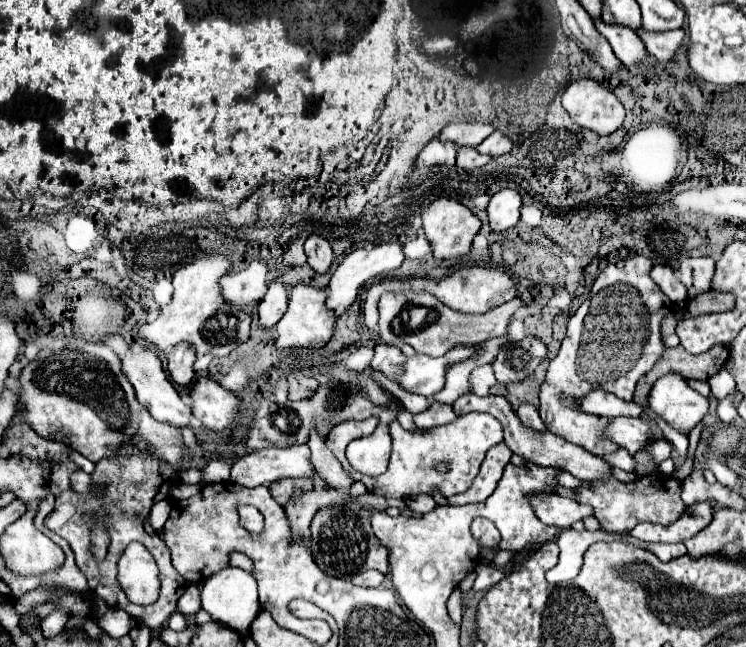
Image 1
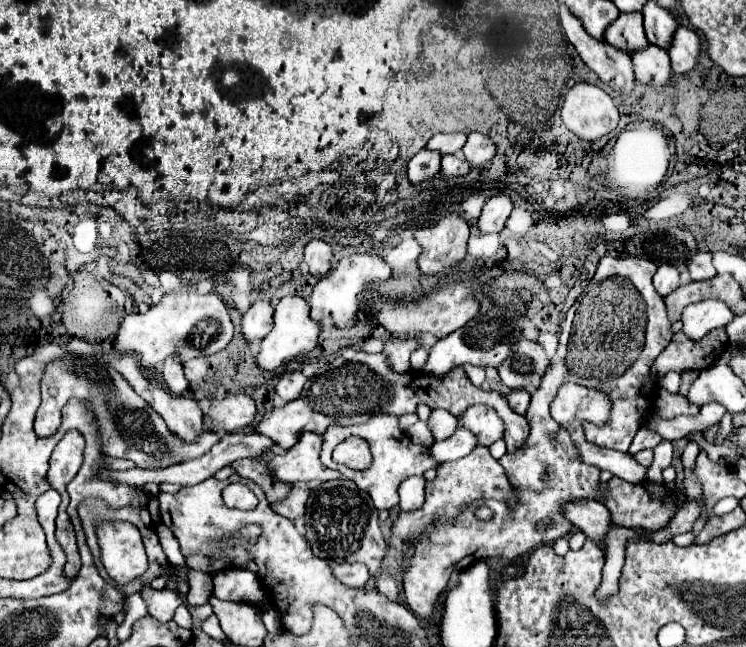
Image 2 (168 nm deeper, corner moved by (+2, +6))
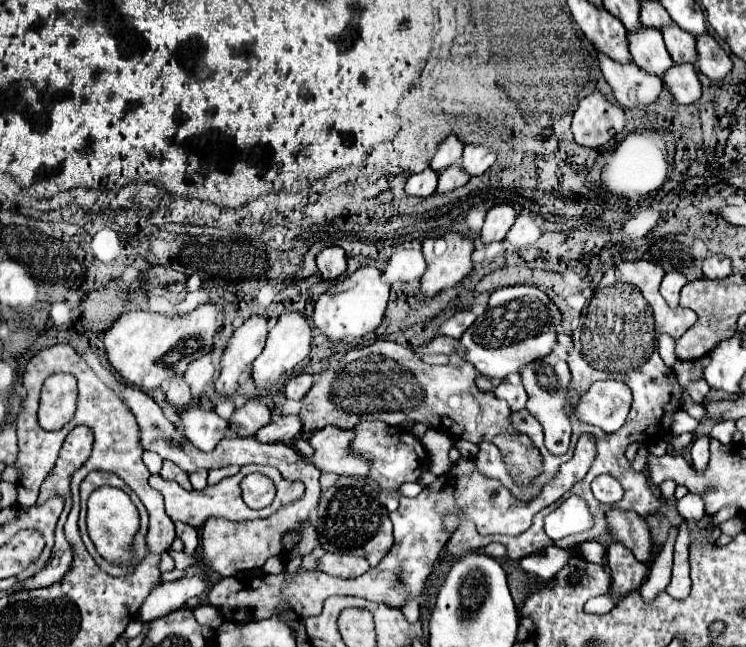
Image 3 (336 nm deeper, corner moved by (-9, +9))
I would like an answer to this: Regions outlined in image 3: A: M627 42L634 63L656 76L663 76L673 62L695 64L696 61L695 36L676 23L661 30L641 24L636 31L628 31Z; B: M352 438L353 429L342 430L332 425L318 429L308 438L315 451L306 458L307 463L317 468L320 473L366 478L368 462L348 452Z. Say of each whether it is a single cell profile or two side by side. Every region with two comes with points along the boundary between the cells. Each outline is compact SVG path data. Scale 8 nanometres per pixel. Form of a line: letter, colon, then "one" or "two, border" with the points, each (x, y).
A: two, border (661, 30), (660, 33), (665, 48), (673, 61)
B: one

